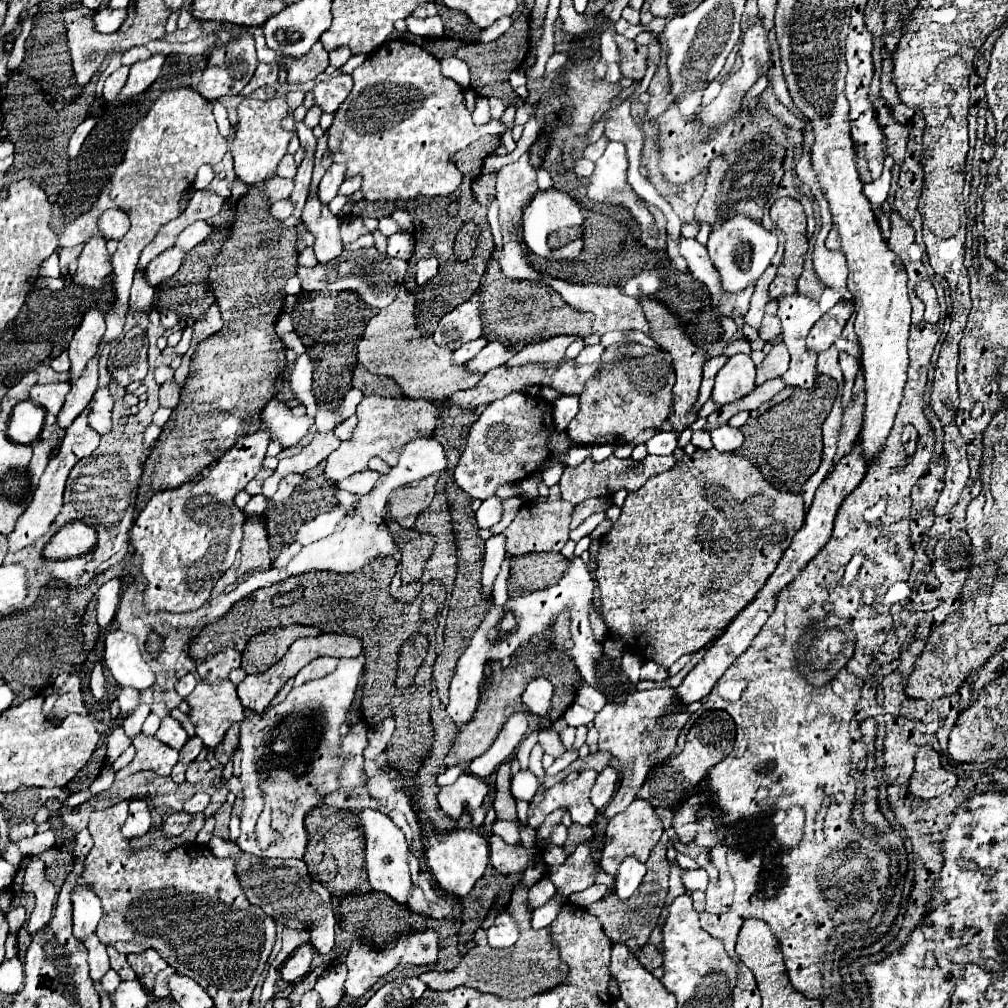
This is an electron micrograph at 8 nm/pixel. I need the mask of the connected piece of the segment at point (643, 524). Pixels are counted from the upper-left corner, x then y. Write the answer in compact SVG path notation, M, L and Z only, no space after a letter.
M715 448L713 450L695 450L691 456L685 454L683 460L679 460L677 466L673 466L671 470L649 478L643 488L639 488L635 494L627 496L619 520L613 522L611 530L603 536L599 556L597 556L595 578L597 578L599 590L601 590L603 620L609 628L609 632L613 634L613 638L603 642L603 650L605 650L607 658L621 660L623 654L629 650L629 652L637 652L643 660L651 658L657 664L669 668L683 654L693 654L693 652L705 648L707 642L717 638L729 626L729 622L751 602L751 598L755 598L755 594L763 588L767 578L777 568L783 552L791 544L795 532L803 526L803 520L805 520L805 508L803 508L801 494L791 494L791 492L777 490L775 486L771 486L763 478L759 468L749 458L739 456L739 454L719 454Z

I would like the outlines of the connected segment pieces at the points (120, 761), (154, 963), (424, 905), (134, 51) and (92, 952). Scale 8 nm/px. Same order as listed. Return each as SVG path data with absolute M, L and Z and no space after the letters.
M133 745L127 748L125 752L117 758L117 760L112 764L112 769L114 772L117 772L118 770L122 769L123 767L127 766L128 763L130 763L133 758L136 755L136 750Z
M147 950L143 954L129 954L127 956L131 968L135 970L137 978L151 990L153 988L153 980L157 976L157 972L161 972L163 968L167 968L167 962L155 952L155 950Z
M415 886L415 890L413 890L411 910L413 910L413 912L417 912L417 914L421 914L421 916L429 916L429 914L431 914L431 906L429 906L429 902L425 900L423 890L421 890L421 888L417 888L417 886Z
M141 46L141 48L131 48L131 50L127 50L127 52L123 54L121 64L123 64L123 66L133 66L135 62L147 60L149 56L151 56L151 52L149 52L145 46Z
M93 934L85 940L85 948L89 952L89 966L91 966L91 978L95 982L101 982L103 974L109 970L109 956L105 952L105 946L99 942L99 938Z

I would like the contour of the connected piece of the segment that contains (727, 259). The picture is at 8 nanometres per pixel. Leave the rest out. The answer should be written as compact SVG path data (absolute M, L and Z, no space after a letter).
M735 214L729 220L723 220L721 224L715 224L711 228L707 250L721 274L723 288L729 292L735 292L735 290L743 290L745 286L761 278L763 270L771 264L771 258L777 252L777 236L765 230L763 224L755 222L753 218L745 214Z

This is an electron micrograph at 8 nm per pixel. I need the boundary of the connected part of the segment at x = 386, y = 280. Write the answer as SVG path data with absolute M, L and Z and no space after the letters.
M377 248L367 250L353 250L353 252L341 252L331 264L317 264L315 268L299 268L297 276L303 280L303 290L307 292L357 292L361 300L371 308L385 308L389 306L395 296L399 294L399 286L403 284L407 272L407 262L397 260L391 256L383 256L377 252Z

